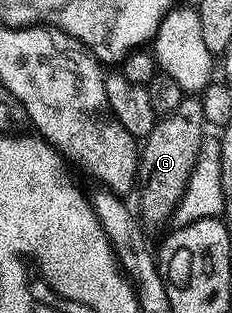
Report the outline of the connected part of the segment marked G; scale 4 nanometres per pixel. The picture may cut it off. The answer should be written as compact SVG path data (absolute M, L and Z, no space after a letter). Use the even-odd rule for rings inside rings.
M185 96L182 103L178 103L178 111L174 111L168 117L160 117L156 122L154 131L150 131L148 137L143 138L139 146L140 167L138 170L138 194L140 193L140 209L138 217L145 226L160 225L167 222L175 213L186 187L190 183L190 175L196 166L198 151L202 147L206 136L206 122L202 115L202 103L199 96Z

